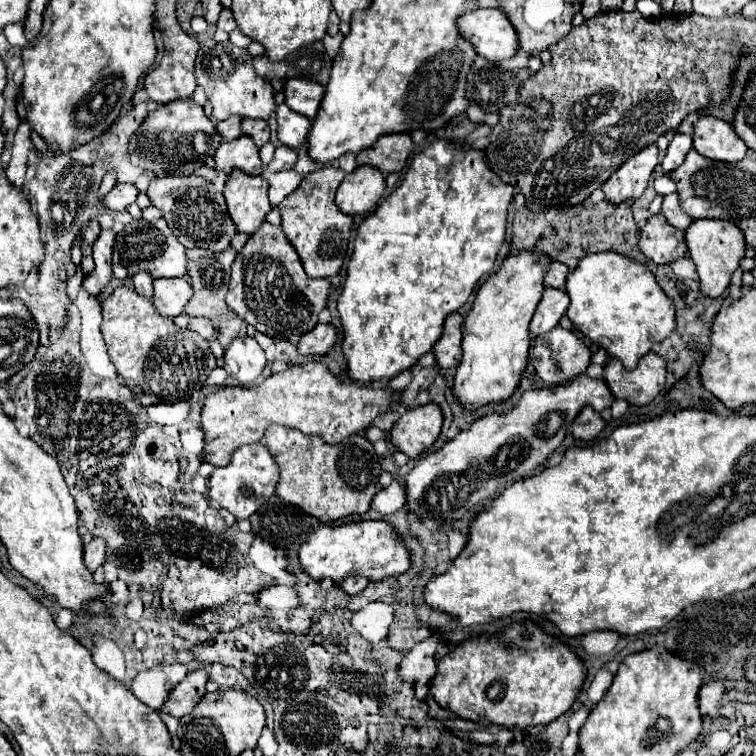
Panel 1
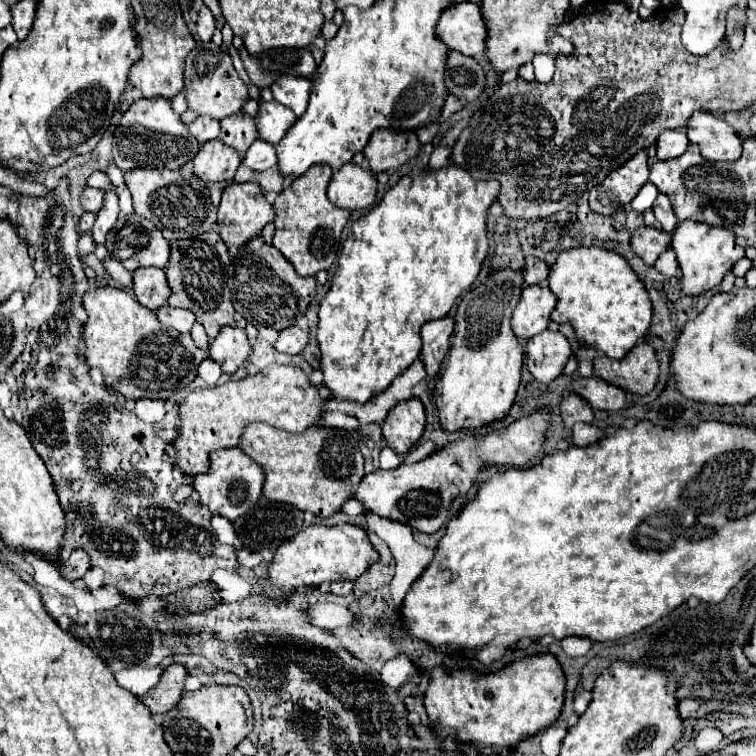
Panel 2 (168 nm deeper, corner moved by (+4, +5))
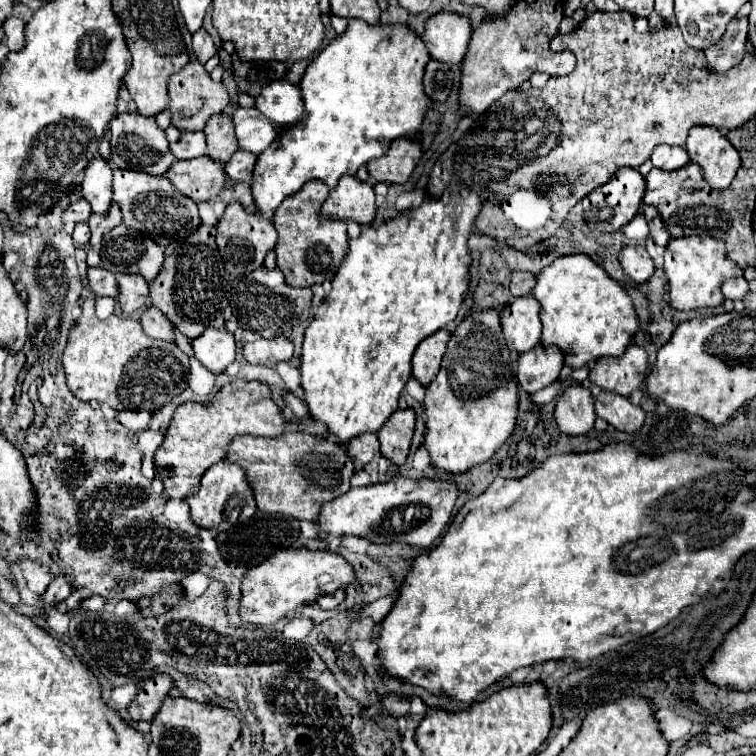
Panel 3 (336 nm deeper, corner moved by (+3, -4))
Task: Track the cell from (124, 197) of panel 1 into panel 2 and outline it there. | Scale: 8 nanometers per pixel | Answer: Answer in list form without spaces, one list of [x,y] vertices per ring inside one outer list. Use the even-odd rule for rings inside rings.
[[[85,188],[81,192],[81,208],[87,212],[97,212],[103,204],[103,192],[99,188]]]

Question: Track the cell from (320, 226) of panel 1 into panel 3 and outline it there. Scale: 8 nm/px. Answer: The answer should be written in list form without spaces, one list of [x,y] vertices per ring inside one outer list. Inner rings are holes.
[[[308,181],[300,193],[284,199],[282,205],[274,211],[274,227],[278,231],[276,243],[276,261],[282,269],[288,285],[292,287],[310,287],[314,283],[324,283],[340,267],[348,251],[346,221],[328,221],[320,215],[320,207],[326,201],[330,189],[324,181]]]

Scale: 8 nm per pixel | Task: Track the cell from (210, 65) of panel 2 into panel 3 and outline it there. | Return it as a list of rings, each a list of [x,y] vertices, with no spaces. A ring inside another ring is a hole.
[[[190,61],[182,71],[170,77],[168,83],[170,91],[170,111],[172,111],[172,125],[176,125],[182,131],[200,131],[204,129],[204,121],[212,115],[220,115],[230,105],[230,95],[226,87],[220,81],[214,81],[210,73],[206,71],[204,63]]]

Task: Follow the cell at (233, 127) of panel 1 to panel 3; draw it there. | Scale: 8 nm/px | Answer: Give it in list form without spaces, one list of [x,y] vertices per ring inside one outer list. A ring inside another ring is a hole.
[[[204,131],[182,133],[176,143],[170,143],[170,151],[176,155],[176,159],[194,159],[204,155],[204,145]]]

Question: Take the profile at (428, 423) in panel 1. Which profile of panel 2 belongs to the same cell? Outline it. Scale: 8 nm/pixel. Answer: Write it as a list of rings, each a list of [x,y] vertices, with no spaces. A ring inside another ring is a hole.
[[[411,398],[395,404],[389,410],[381,430],[389,448],[397,454],[407,454],[425,430],[425,408],[421,400]]]

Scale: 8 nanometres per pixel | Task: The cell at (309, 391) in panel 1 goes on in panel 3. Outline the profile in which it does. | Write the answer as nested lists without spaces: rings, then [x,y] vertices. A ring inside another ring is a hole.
[[[232,381],[230,385],[224,385],[216,393],[216,397],[210,403],[206,403],[206,405],[196,403],[196,401],[182,403],[174,411],[174,417],[172,417],[170,427],[166,431],[166,439],[160,445],[160,449],[156,451],[156,455],[154,455],[154,465],[156,465],[156,469],[160,471],[160,475],[164,479],[164,493],[168,497],[176,497],[176,499],[190,497],[192,493],[196,493],[196,489],[200,489],[200,477],[204,475],[204,471],[208,467],[212,467],[214,463],[226,459],[228,445],[232,443],[234,437],[246,435],[246,433],[262,435],[262,437],[278,437],[278,435],[284,435],[288,431],[288,425],[290,425],[290,421],[284,417],[282,407],[272,399],[270,385],[268,383],[260,383],[260,381],[250,381],[250,383]]]

